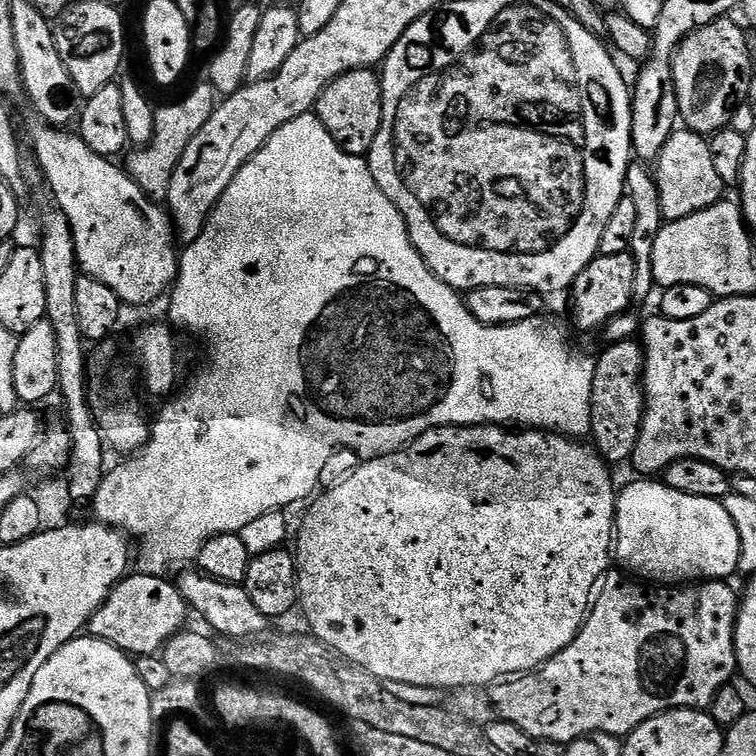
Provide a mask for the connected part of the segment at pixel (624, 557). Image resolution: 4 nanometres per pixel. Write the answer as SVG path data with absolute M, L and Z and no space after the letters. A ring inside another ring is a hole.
M636 478L633 484L619 489L614 533L614 556L618 564L620 560L619 567L629 568L624 570L652 586L695 586L709 580L727 581L732 578L728 576L737 575L740 566L738 530L730 514L726 514L726 506L718 500L678 494L678 490L667 484L656 482L652 478Z

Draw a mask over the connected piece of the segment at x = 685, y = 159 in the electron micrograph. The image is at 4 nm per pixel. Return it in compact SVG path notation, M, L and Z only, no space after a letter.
M687 130L673 132L655 163L654 175L665 221L690 218L690 214L698 214L714 206L726 192L726 185L716 173L714 158L710 158L708 140L697 132Z

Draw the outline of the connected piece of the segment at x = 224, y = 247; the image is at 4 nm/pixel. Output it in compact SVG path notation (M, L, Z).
M314 114L299 116L290 122L286 122L286 126L279 128L244 163L242 170L238 170L234 182L230 182L230 186L224 191L222 198L208 215L208 221L200 237L193 244L189 244L183 249L180 256L180 266L176 275L176 283L170 290L171 296L172 301L168 304L169 318L167 317L167 319L177 329L185 328L186 331L193 332L194 335L201 336L204 339L204 344L208 347L208 365L189 382L184 396L177 395L175 398L169 399L165 403L169 404L157 414L156 420L154 416L150 424L147 444L139 452L129 455L125 459L128 460L125 464L120 464L117 468L109 467L105 471L102 482L98 486L98 494L90 501L90 508L92 508L93 514L96 515L93 517L99 523L106 524L109 528L114 528L127 534L133 541L136 539L144 543L143 571L150 576L172 574L168 572L173 572L173 574L179 573L181 570L195 565L198 554L202 554L202 546L206 546L206 542L210 542L210 538L214 538L218 534L230 534L231 532L239 534L243 528L250 526L250 522L254 522L254 518L262 518L262 514L288 510L291 504L296 504L299 500L306 499L305 501L307 501L320 488L322 466L326 466L326 458L330 458L330 454L334 454L339 448L354 450L354 454L358 454L361 461L365 461L377 460L380 456L389 456L391 452L399 452L400 449L407 448L413 440L417 440L422 434L426 434L435 428L450 428L453 426L515 426L520 430L555 432L557 436L567 436L569 438L587 437L592 430L592 387L594 386L594 370L596 369L595 359L591 355L588 357L583 356L580 352L572 352L567 338L564 337L563 330L551 328L548 324L540 324L544 322L527 320L521 324L510 324L507 326L493 326L478 322L478 318L474 318L474 314L470 314L465 297L457 292L456 289L446 286L446 282L439 280L430 270L430 266L426 266L426 262L412 244L412 239L402 214L396 209L394 202L390 202L390 198L386 198L386 194L382 194L378 182L374 182L374 174L368 169L367 159L363 156L351 156L343 152L338 146L338 142L334 142L334 138L326 130L326 126L322 126L322 122Z

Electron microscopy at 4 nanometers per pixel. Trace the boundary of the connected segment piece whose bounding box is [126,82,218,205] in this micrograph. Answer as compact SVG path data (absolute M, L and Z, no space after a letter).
M201 82L185 100L177 104L168 104L165 108L157 107L154 118L154 134L151 141L143 147L137 147L126 163L126 171L136 185L156 204L163 205L170 194L170 182L174 182L174 170L186 154L186 146L194 142L198 130L210 122L218 103L218 93L211 84Z

